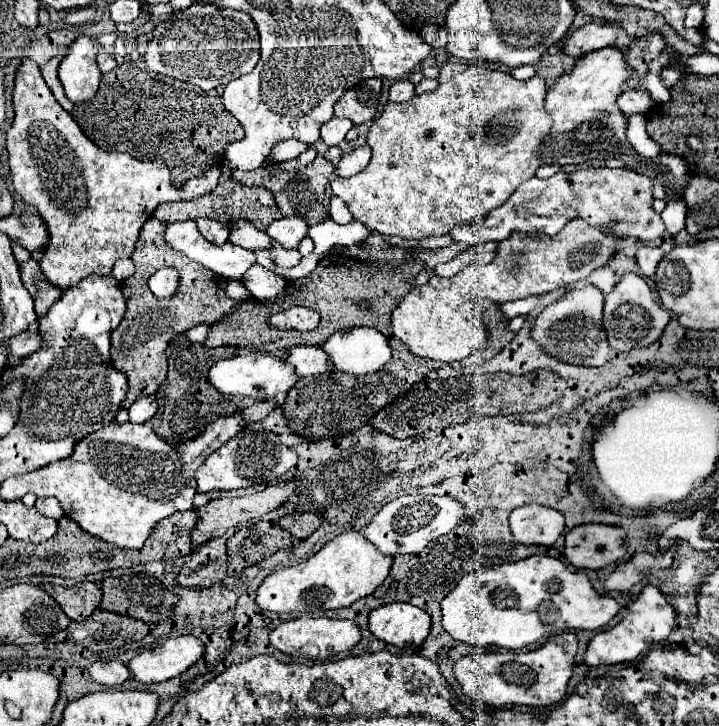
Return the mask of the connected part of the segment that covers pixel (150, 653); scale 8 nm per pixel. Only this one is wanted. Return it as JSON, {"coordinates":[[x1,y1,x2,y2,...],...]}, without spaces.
{"coordinates":[[172,637,164,645,156,649,148,649,138,653,130,663,130,675,140,683,160,683,184,673,190,665,194,665,204,653,204,645,192,637]]}

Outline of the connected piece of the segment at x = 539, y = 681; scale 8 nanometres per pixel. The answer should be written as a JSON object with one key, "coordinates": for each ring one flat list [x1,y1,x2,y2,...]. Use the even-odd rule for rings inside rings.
{"coordinates":[[566,631,550,637,544,647,528,653,508,651,466,655,456,661,454,675,464,695,473,701,484,701,492,707,546,707,564,699,568,681,572,677,576,649,576,635,572,631]]}

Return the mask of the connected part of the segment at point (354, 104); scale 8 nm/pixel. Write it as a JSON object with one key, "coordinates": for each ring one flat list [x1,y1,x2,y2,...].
{"coordinates":[[366,79,350,87,336,103,334,115,346,117,354,125,362,125,374,119,380,103,380,79]]}

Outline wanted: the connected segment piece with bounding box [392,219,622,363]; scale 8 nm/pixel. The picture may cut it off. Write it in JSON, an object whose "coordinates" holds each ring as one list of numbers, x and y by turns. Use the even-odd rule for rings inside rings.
{"coordinates":[[576,219,568,221,554,237,512,233,506,241,498,243,498,255,492,263,468,265,450,279,434,275,422,289,410,291,392,313,392,335,404,341,418,357,448,363,460,361,474,349,486,345,486,325,476,307,478,299,490,299,500,305,532,295,546,295,556,289,570,289,574,283,586,279,592,271,612,259,616,245,622,239,610,237,608,231,610,229,598,229],[510,265,520,265,520,271,512,275]]}

